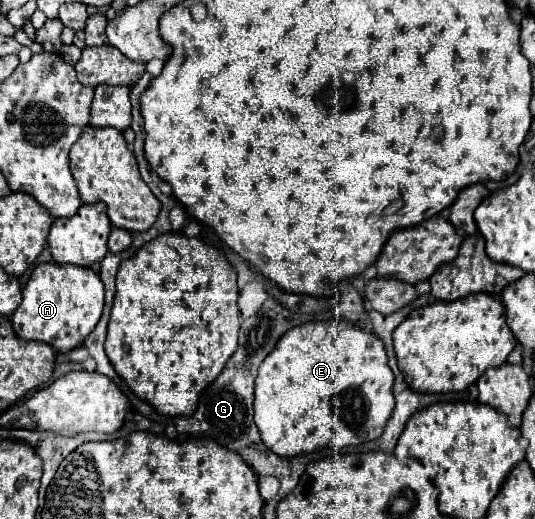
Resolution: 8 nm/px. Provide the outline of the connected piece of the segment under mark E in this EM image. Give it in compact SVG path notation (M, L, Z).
M349 320L307 322L287 330L275 350L263 360L255 380L255 424L261 440L277 456L297 456L323 446L357 446L375 440L393 414L393 372L387 366L385 344L377 334Z

